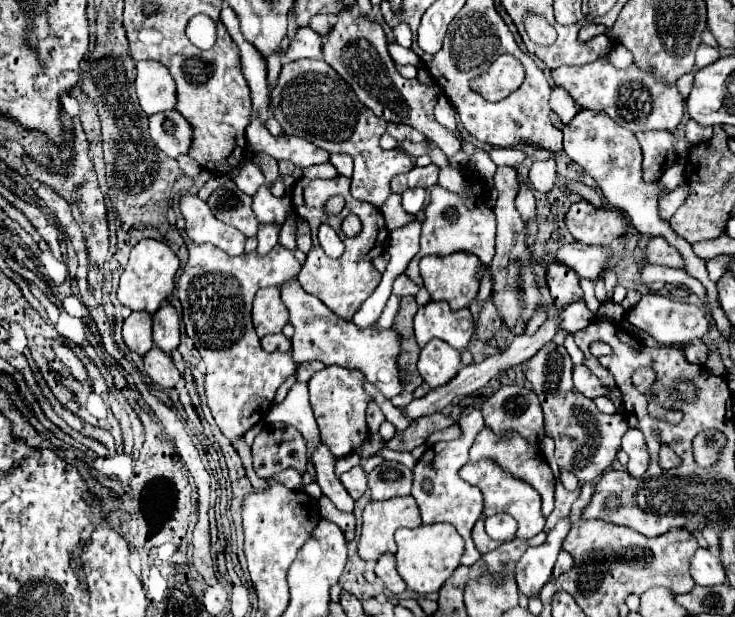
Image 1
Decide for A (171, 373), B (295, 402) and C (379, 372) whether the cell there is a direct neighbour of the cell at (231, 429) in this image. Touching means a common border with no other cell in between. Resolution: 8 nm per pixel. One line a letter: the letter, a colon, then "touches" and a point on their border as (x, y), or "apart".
A: apart
B: touches (267, 412)
C: touches (292, 359)

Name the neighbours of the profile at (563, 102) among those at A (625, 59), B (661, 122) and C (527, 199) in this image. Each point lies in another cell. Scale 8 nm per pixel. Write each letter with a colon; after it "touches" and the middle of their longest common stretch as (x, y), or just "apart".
A: apart
B: touches (568, 94)
C: apart

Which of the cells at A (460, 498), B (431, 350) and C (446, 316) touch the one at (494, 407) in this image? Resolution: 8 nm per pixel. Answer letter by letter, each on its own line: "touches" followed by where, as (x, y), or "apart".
A: touches (482, 416)
B: apart
C: apart

